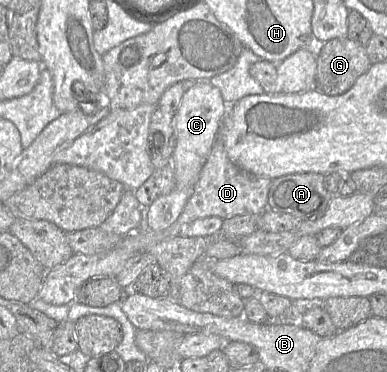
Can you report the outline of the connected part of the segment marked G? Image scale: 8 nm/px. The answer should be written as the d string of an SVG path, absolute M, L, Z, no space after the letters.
M335 38L319 46L315 89L336 96L348 91L371 62L366 49L353 39Z

